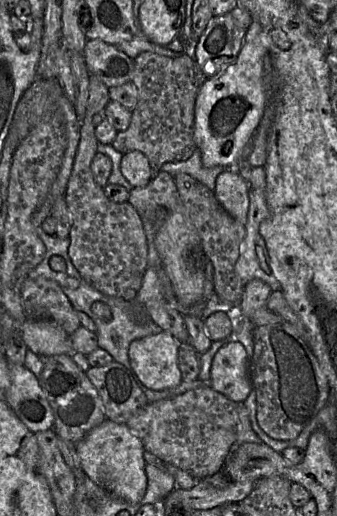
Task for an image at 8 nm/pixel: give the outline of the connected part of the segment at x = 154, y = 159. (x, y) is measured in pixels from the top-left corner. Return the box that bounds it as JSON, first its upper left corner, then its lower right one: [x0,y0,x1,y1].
[112,52,207,178]

